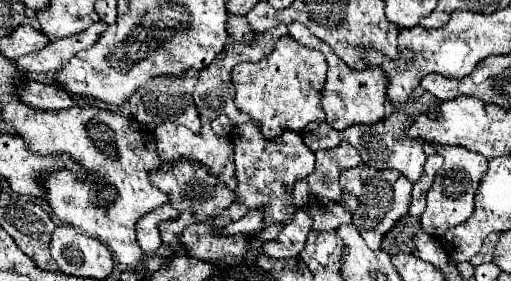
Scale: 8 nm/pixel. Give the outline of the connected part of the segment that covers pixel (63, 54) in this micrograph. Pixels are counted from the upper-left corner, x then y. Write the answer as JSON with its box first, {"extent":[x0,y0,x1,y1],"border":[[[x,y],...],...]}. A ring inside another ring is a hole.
{"extent":[17,21,105,73],"border":[[[99,21],[95,25],[91,25],[87,31],[81,31],[73,37],[67,37],[67,39],[57,39],[57,41],[51,41],[47,47],[43,47],[41,51],[33,51],[29,55],[21,55],[17,57],[17,65],[25,71],[31,71],[31,73],[49,73],[49,71],[57,71],[61,69],[65,63],[69,63],[69,59],[83,51],[83,49],[89,49],[99,33],[105,31],[105,23]]]}

